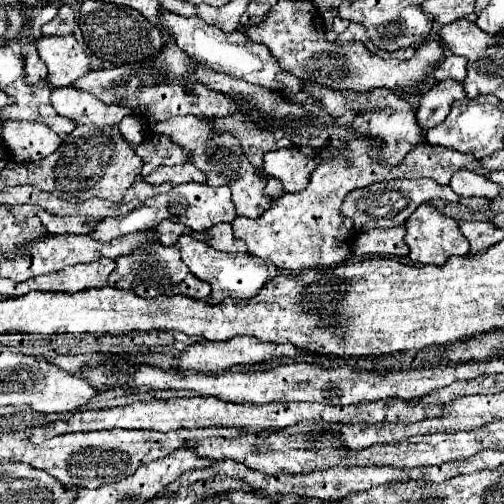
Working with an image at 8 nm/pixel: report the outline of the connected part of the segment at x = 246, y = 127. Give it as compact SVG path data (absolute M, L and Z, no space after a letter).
M224 116L224 118L206 118L206 122L212 126L216 132L230 132L232 136L238 138L246 158L254 164L256 170L262 166L262 156L270 150L278 150L284 144L280 144L270 132L260 130L256 124L242 120L240 116Z

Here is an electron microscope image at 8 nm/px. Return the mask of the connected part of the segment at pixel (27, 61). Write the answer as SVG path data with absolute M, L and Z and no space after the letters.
M26 44L22 48L24 56L24 72L26 72L26 84L36 84L38 80L44 80L48 76L46 64L40 60L38 50L34 44Z

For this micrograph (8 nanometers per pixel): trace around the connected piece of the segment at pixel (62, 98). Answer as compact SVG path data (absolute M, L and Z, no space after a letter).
M74 86L66 88L54 88L50 94L52 106L60 116L70 118L76 122L76 126L116 126L124 116L134 114L134 108L122 108L122 106L108 106L94 98L88 92L76 90Z

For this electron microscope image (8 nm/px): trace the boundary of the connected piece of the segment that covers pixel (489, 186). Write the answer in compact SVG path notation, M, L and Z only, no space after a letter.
M458 170L452 180L450 188L460 196L484 196L484 198L496 198L500 192L500 186L490 182L486 176L474 174L470 170Z

